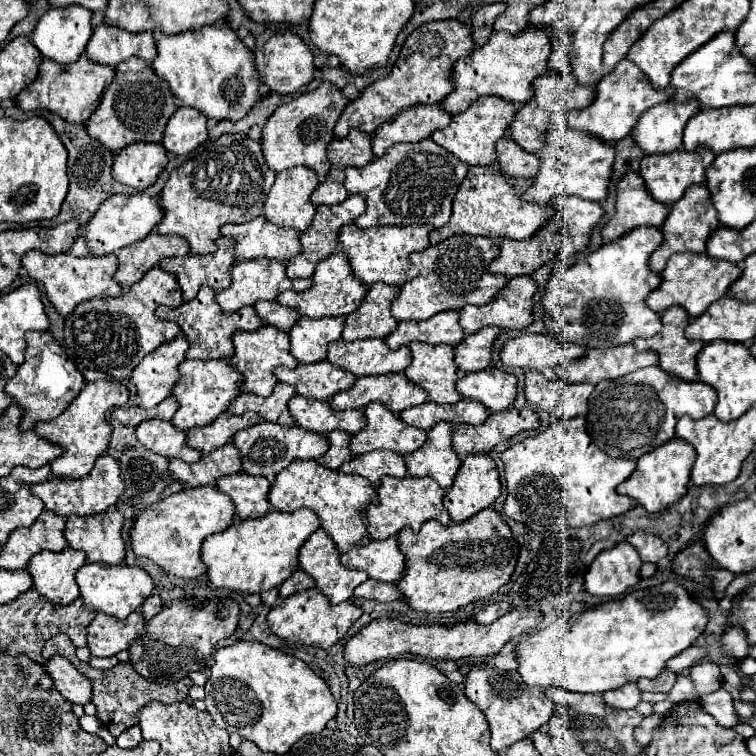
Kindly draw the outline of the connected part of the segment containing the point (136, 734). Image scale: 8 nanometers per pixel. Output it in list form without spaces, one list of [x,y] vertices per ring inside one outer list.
[[[132,726],[132,728],[124,730],[124,732],[116,738],[116,744],[118,744],[120,748],[134,748],[134,746],[138,746],[140,740],[142,740],[140,728],[138,728],[138,726]]]

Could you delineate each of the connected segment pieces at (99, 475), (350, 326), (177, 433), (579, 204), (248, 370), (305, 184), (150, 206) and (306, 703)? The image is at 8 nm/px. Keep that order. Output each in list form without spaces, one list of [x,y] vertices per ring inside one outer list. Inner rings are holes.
[[[102,454],[92,472],[82,478],[82,480],[58,480],[58,478],[50,478],[42,484],[32,486],[32,494],[36,494],[44,506],[52,512],[56,512],[62,518],[68,518],[70,514],[76,516],[88,516],[88,514],[96,514],[96,512],[104,512],[108,508],[112,508],[118,498],[124,492],[124,482],[120,478],[120,464],[116,462],[116,458],[110,458],[108,454]]]
[[[372,284],[358,310],[346,316],[342,330],[342,340],[364,340],[364,338],[384,338],[396,326],[398,320],[390,314],[392,298],[396,298],[396,286]]]
[[[146,420],[136,426],[138,440],[152,452],[166,458],[180,458],[184,462],[196,462],[200,452],[186,444],[186,432],[172,426],[166,420]]]
[[[560,196],[554,200],[552,204],[554,212],[550,216],[550,220],[530,238],[526,240],[512,240],[512,238],[502,238],[498,242],[498,250],[500,254],[492,260],[492,266],[490,270],[494,274],[502,274],[502,276],[526,276],[526,274],[532,274],[534,270],[538,270],[544,262],[548,262],[550,258],[554,258],[558,254],[560,248],[566,246],[568,240],[576,238],[576,246],[570,246],[570,256],[574,252],[578,252],[582,246],[586,246],[588,238],[590,238],[590,228],[596,226],[604,214],[602,206],[598,202],[590,202],[590,200],[582,200],[578,196]],[[552,246],[554,246],[554,252],[552,252]]]
[[[262,326],[256,332],[234,332],[232,334],[232,344],[234,344],[234,354],[228,358],[228,362],[232,364],[232,368],[242,376],[240,382],[240,392],[252,392],[258,396],[268,396],[274,390],[276,384],[276,376],[272,374],[272,370],[276,366],[286,366],[286,368],[296,368],[298,362],[296,358],[290,356],[288,352],[288,334],[282,330],[276,330],[274,326]]]
[[[306,166],[278,172],[276,182],[264,202],[264,218],[276,226],[290,226],[304,232],[316,210],[310,202],[310,194],[318,182],[318,176]]]
[[[114,194],[104,204],[100,204],[96,214],[90,218],[86,232],[84,232],[86,246],[96,256],[114,254],[120,248],[146,238],[154,230],[154,226],[160,222],[160,218],[162,218],[162,210],[156,198],[150,198],[146,194],[132,194],[132,196]]]
[[[256,640],[220,648],[204,690],[206,710],[216,726],[238,732],[274,754],[286,754],[302,736],[318,734],[336,716],[336,700],[320,676],[302,660]]]

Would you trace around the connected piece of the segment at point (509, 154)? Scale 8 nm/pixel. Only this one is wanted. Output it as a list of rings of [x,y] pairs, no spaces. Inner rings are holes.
[[[504,136],[496,142],[496,160],[502,174],[506,176],[532,178],[538,166],[536,154],[530,154],[520,146],[516,146],[516,142],[510,136]]]

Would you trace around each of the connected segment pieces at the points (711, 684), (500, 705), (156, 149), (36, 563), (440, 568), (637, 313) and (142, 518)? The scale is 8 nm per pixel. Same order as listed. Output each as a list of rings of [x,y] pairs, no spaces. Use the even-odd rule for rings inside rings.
[[[703,661],[690,668],[689,676],[700,696],[715,692],[721,688],[723,682],[719,666],[708,661]]]
[[[496,668],[486,670],[472,670],[464,682],[466,696],[484,712],[490,724],[490,746],[494,752],[502,754],[508,746],[520,742],[522,738],[530,736],[532,732],[540,730],[544,724],[550,722],[554,714],[552,700],[540,690],[538,686],[524,686],[524,680],[518,672],[502,672]]]
[[[134,142],[114,156],[112,174],[118,182],[144,190],[152,186],[168,164],[168,152],[160,142]]]
[[[64,548],[62,552],[42,552],[32,556],[26,572],[32,576],[40,596],[56,604],[72,604],[80,596],[74,574],[84,562],[86,556],[82,552]]]
[[[492,508],[462,524],[444,526],[428,520],[418,534],[404,526],[398,532],[398,548],[406,558],[406,568],[396,586],[416,612],[454,612],[498,592],[510,580],[518,560],[518,544],[508,524]]]
[[[638,226],[626,232],[622,238],[602,244],[596,252],[580,256],[574,264],[566,268],[562,268],[562,264],[554,266],[554,270],[550,272],[546,292],[542,296],[546,332],[554,338],[562,338],[566,342],[580,344],[586,348],[612,348],[612,346],[632,342],[634,338],[650,338],[652,334],[656,334],[662,328],[660,314],[652,312],[644,304],[644,300],[646,300],[646,294],[660,284],[660,274],[654,274],[648,268],[648,258],[660,242],[662,242],[662,234],[658,228]]]
[[[216,486],[186,488],[144,508],[142,514],[134,520],[134,526],[130,530],[130,544],[136,556],[150,558],[168,574],[186,580],[198,578],[200,574],[206,572],[206,566],[200,560],[202,540],[210,534],[228,528],[232,524],[232,518],[234,518],[234,504]]]

